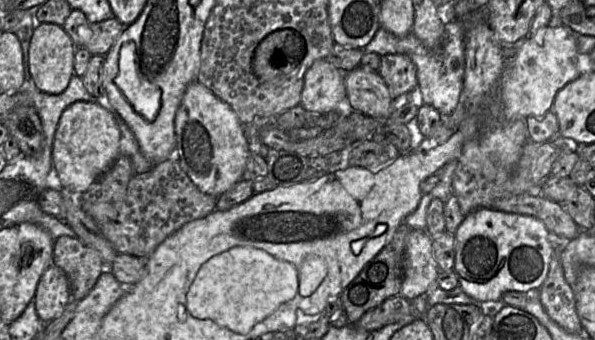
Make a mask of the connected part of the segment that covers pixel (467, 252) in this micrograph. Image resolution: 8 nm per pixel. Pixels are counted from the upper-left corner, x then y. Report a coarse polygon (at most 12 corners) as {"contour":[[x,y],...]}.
{"contour":[[491,207],[454,236],[459,286],[496,310],[539,289],[565,242],[534,216]]}

